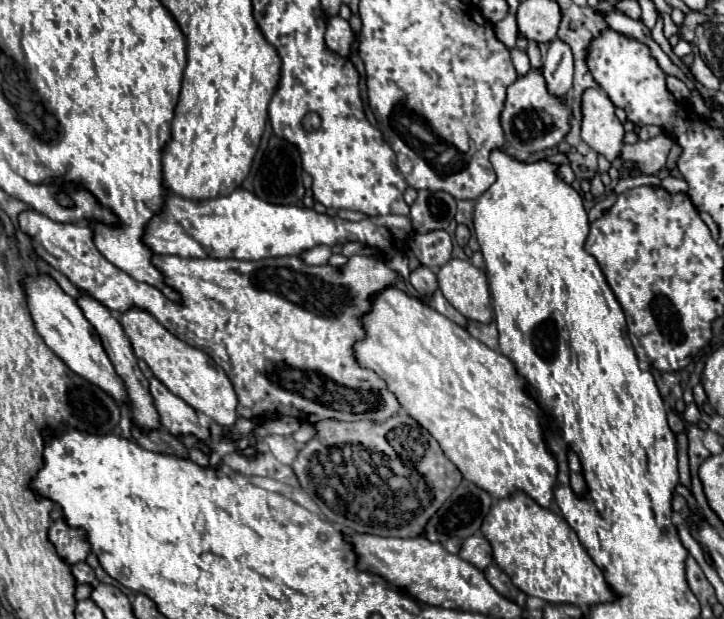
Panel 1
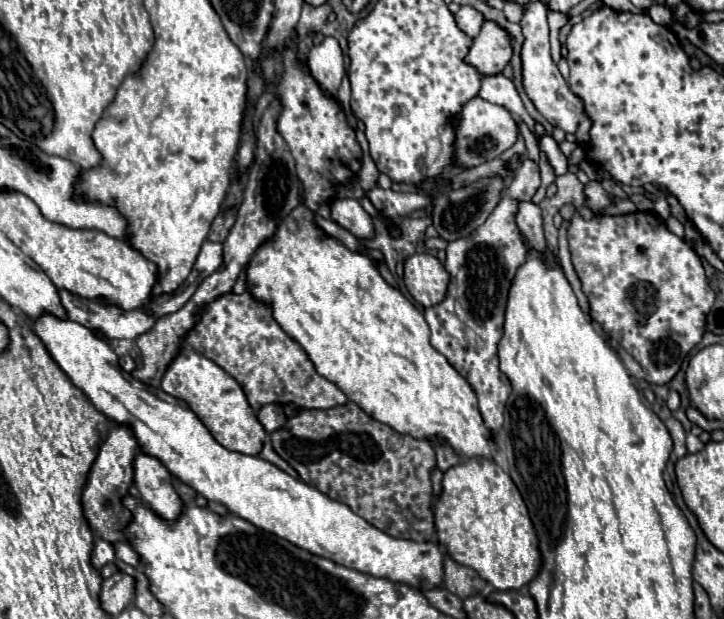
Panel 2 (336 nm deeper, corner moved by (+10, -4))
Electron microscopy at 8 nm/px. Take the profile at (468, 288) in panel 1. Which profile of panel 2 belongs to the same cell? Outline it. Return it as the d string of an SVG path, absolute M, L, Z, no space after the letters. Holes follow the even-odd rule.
M414 253L404 261L404 285L422 307L440 303L448 281L450 275L444 271L444 265L428 253Z

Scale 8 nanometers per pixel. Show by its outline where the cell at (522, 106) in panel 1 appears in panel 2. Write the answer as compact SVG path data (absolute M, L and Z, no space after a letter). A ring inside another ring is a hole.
M474 97L456 117L456 157L452 157L452 161L456 161L456 167L464 169L478 167L490 159L500 157L500 153L514 145L516 137L518 127L508 109L488 103L482 97Z

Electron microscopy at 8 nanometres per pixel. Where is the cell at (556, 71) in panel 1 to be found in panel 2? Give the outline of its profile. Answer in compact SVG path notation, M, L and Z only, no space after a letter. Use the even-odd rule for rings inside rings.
M524 159L506 189L500 205L492 211L484 225L474 229L468 237L456 239L446 247L444 269L450 275L446 299L428 309L428 323L432 331L432 347L442 353L448 363L470 383L478 397L478 407L486 429L498 437L504 419L504 405L512 393L512 385L498 367L498 341L502 337L504 311L508 291L518 267L528 257L528 245L516 225L516 211L522 201L530 201L540 187L538 165Z

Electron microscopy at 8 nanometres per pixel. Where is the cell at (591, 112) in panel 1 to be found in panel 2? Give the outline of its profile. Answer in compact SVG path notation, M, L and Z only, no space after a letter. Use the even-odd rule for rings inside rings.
M542 1L530 3L528 11L522 15L520 21L524 43L522 43L522 85L524 93L530 97L534 107L542 113L546 121L550 121L554 127L560 127L564 133L574 133L578 129L578 121L584 115L582 101L570 91L564 77L560 75L556 63L550 57L550 41L548 41L548 21L546 21L546 7Z

